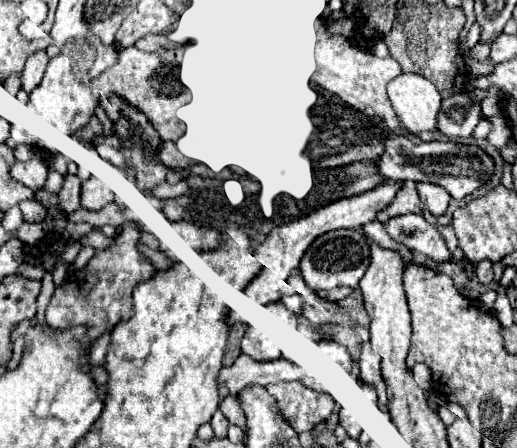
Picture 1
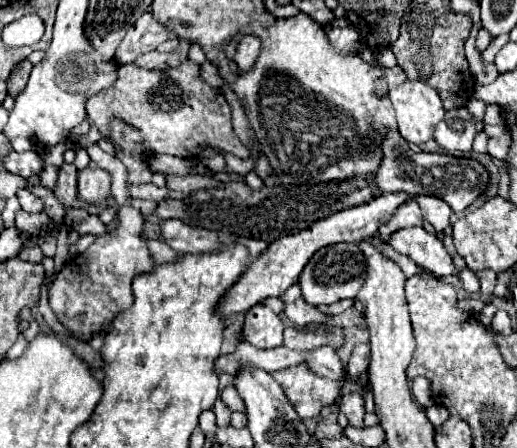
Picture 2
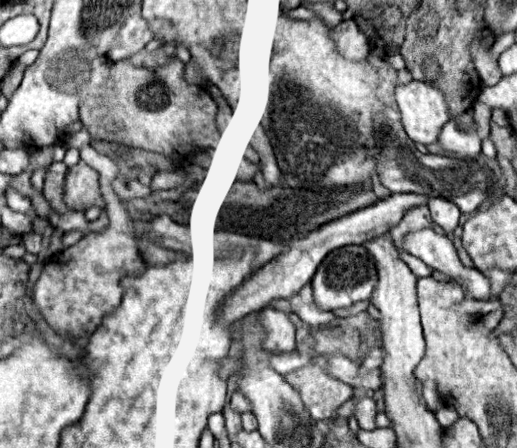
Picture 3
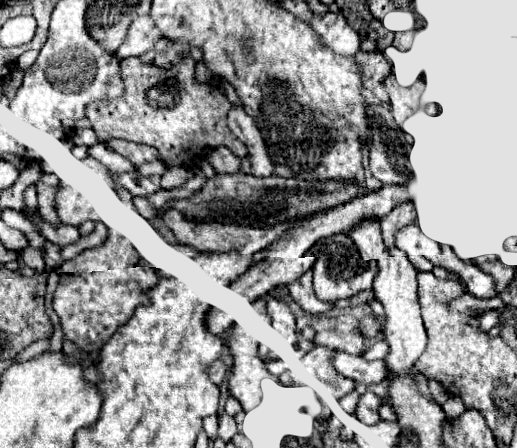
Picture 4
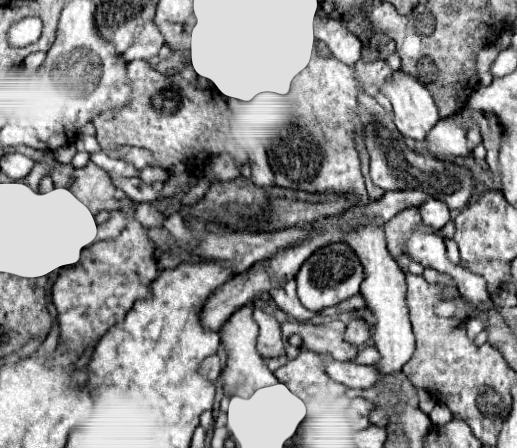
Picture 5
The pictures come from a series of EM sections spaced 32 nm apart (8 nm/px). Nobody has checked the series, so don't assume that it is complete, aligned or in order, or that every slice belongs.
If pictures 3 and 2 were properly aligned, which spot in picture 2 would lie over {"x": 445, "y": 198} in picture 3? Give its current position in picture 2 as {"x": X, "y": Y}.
{"x": 435, "y": 196}

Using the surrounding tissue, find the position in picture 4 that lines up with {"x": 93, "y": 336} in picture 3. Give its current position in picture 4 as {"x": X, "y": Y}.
{"x": 109, "y": 343}

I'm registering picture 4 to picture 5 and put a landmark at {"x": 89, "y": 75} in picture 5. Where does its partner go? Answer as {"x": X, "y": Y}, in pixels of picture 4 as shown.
{"x": 84, "y": 72}

